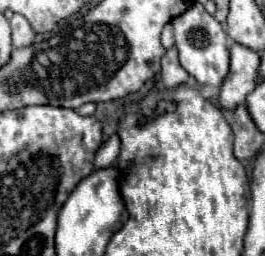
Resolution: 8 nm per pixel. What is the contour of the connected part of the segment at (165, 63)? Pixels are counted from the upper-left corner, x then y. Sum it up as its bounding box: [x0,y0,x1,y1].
[161,48,189,88]

